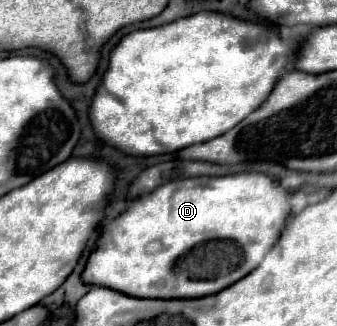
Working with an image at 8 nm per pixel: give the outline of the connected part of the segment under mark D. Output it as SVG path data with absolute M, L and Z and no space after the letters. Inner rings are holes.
M238 172L238 174L228 174L228 176L198 176L198 178L186 178L186 180L174 180L168 184L158 186L154 192L144 194L142 198L134 200L128 210L124 210L102 234L102 238L98 240L96 248L92 250L88 264L82 272L82 280L88 284L96 284L96 286L108 286L114 290L120 290L128 296L136 296L136 298L202 298L208 294L216 294L222 288L228 288L230 284L238 282L240 278L244 278L246 274L250 274L266 256L266 252L270 252L270 248L276 244L286 220L292 214L292 198L294 192L282 188L280 180L276 176L270 176L266 172Z

